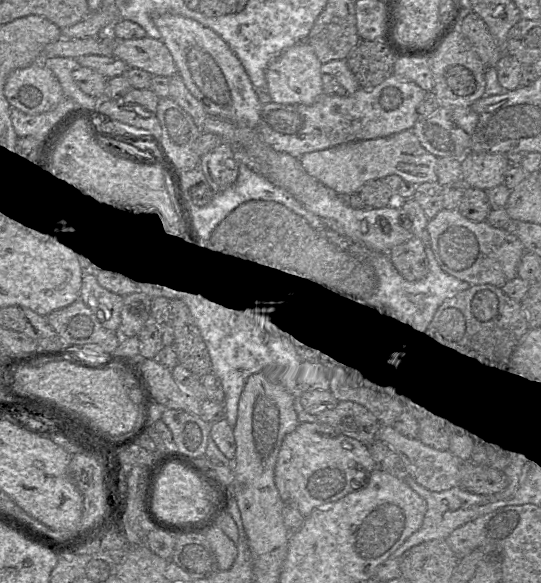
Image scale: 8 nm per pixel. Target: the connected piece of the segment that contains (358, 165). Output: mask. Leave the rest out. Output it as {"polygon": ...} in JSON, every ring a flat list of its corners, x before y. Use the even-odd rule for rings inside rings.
{"polygon":[[405,130,388,137,376,138,313,151,300,158,304,170,338,195,358,194,371,181,398,175,414,185,437,182,437,158,426,151,413,130]]}

